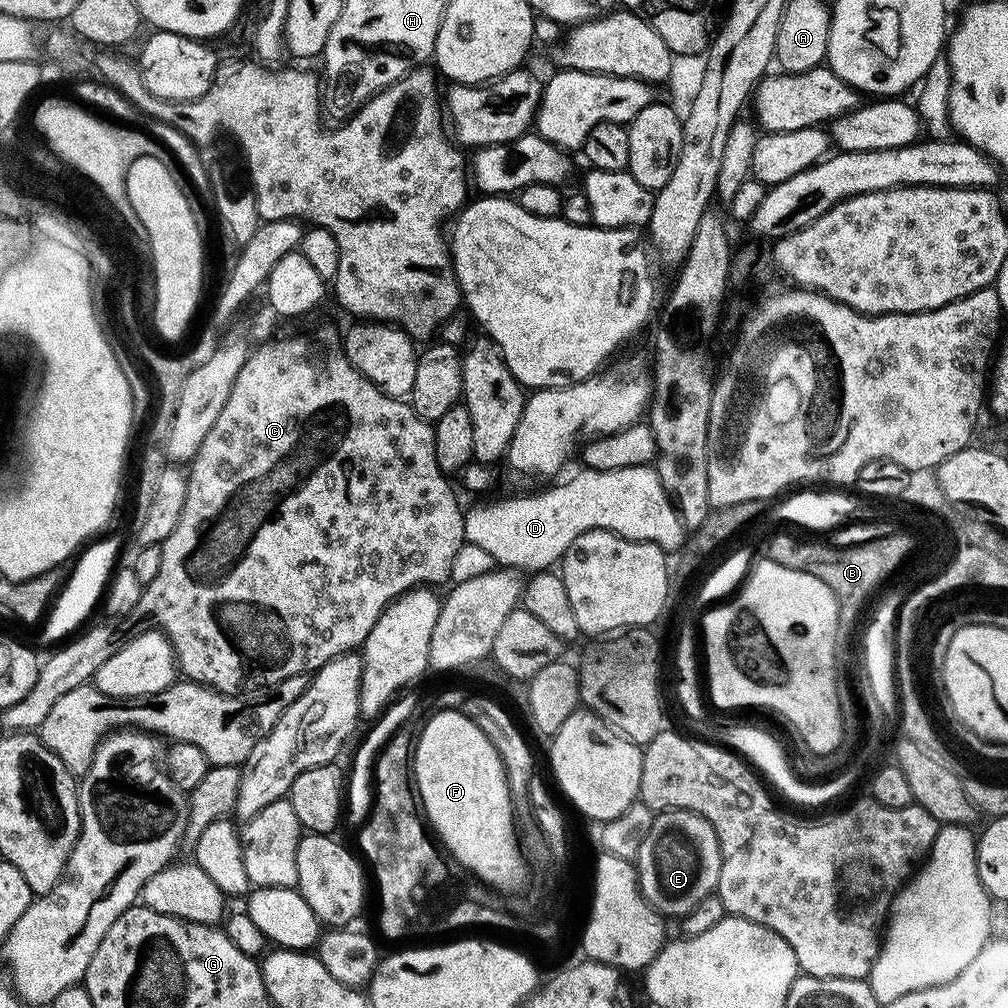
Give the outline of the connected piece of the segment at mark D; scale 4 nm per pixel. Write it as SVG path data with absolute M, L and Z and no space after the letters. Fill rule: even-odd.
M647 464L634 466L633 468L623 468L622 470L602 470L601 472L593 468L580 470L577 476L570 477L565 484L560 484L557 488L548 488L545 492L536 492L533 496L516 496L513 500L496 500L493 504L480 504L477 508L471 509L469 507L464 513L464 539L471 547L473 544L474 547L481 548L486 555L493 556L493 558L500 563L497 565L503 566L505 569L525 570L524 568L529 568L529 573L532 574L541 570L551 569L557 562L563 561L564 551L574 542L574 538L578 538L584 532L589 532L595 528L601 528L607 532L613 532L619 536L624 536L627 540L643 540L646 544L657 544L665 554L679 553L686 543L686 529L680 518L680 513L677 512L677 506L672 496L663 488L655 467Z

